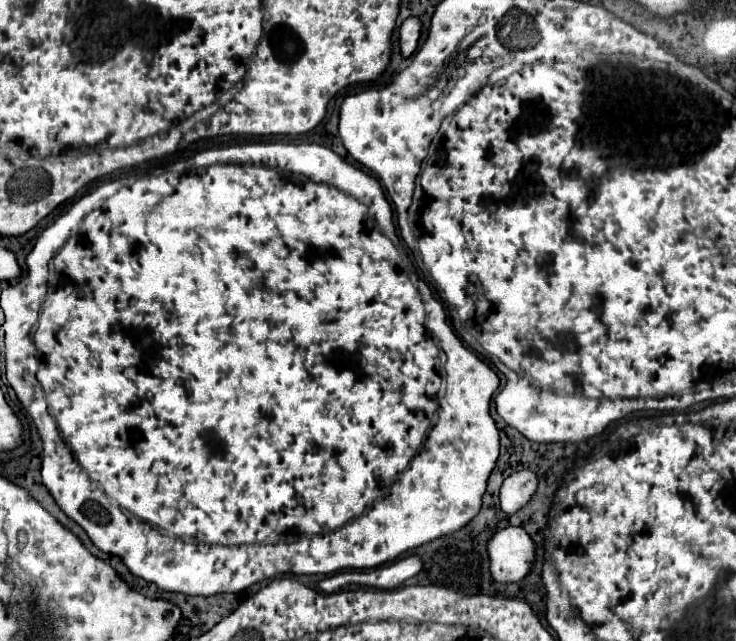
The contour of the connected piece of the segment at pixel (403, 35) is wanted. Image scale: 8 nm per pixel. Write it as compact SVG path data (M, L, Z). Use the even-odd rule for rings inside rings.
M414 16L412 18L406 18L404 24L400 26L398 30L398 42L400 42L400 54L404 58L408 58L416 46L418 46L418 38L420 38L420 20L416 20Z

